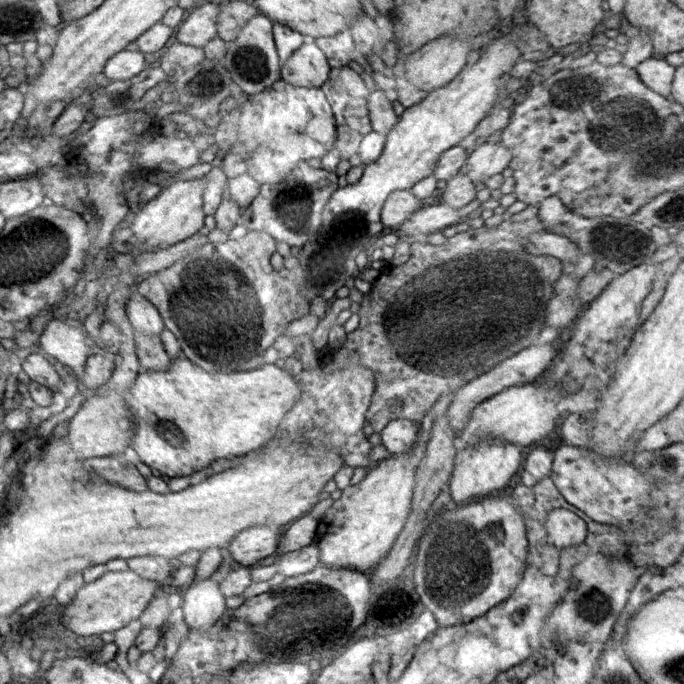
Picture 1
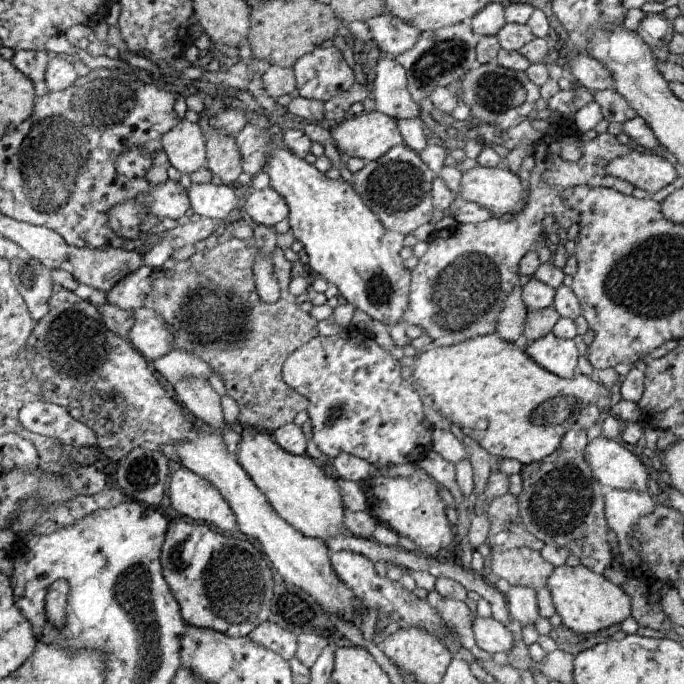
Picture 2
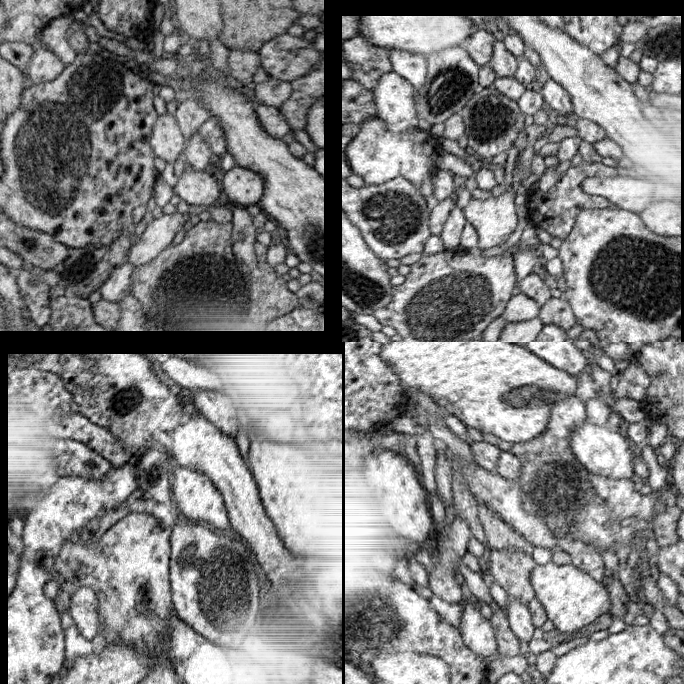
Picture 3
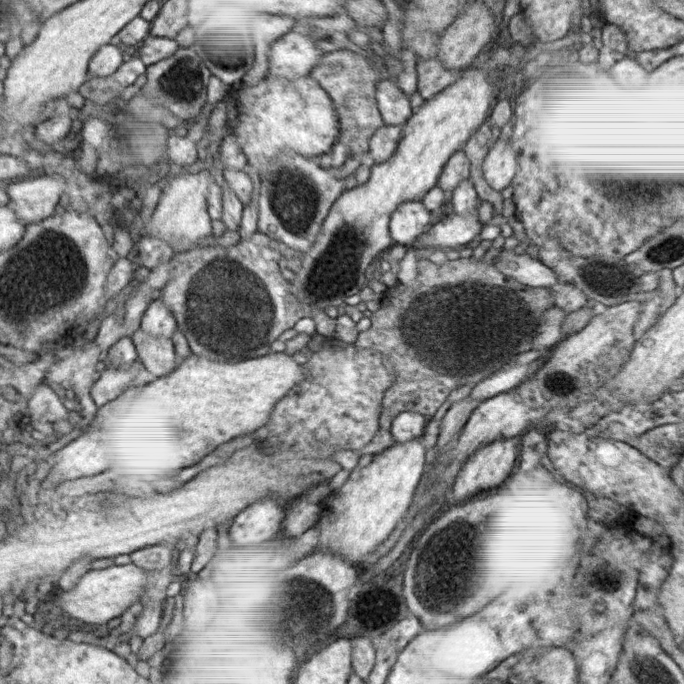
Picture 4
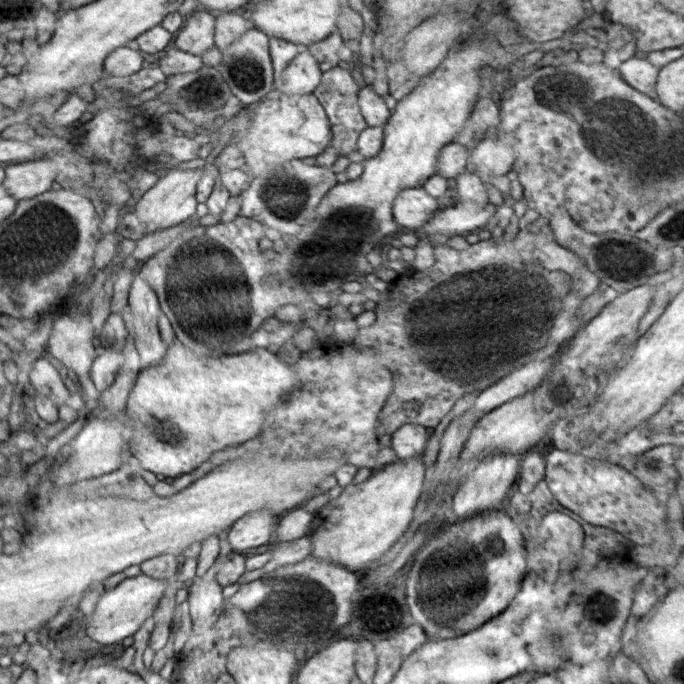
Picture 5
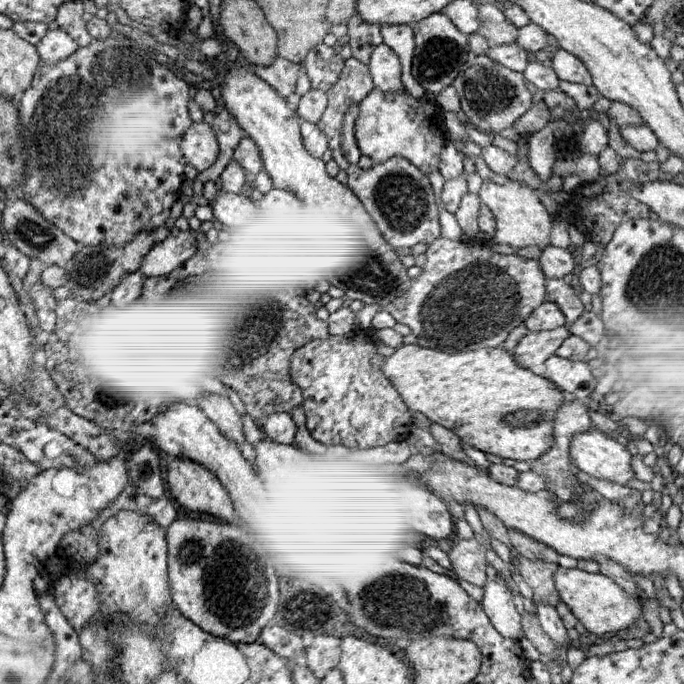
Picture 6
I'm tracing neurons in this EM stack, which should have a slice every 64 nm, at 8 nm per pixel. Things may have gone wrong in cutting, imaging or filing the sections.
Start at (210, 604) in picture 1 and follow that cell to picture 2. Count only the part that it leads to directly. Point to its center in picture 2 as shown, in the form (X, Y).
(490, 635)

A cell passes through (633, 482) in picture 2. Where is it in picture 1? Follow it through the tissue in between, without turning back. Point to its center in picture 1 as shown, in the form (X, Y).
(102, 426)

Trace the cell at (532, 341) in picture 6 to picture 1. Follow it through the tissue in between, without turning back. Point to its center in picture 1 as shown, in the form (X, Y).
(150, 355)

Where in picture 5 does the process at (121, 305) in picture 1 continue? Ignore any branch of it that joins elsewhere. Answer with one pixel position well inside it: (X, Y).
(113, 400)

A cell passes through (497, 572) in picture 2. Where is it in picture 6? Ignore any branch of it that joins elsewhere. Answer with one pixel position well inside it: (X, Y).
(539, 576)

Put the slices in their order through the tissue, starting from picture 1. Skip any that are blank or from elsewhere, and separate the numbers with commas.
1, 5, 4, 6, 3, 2

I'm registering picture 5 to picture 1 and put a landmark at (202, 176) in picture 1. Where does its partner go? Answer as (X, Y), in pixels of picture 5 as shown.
(197, 169)

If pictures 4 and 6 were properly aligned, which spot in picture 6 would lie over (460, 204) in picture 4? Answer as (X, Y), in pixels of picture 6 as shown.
(236, 185)

